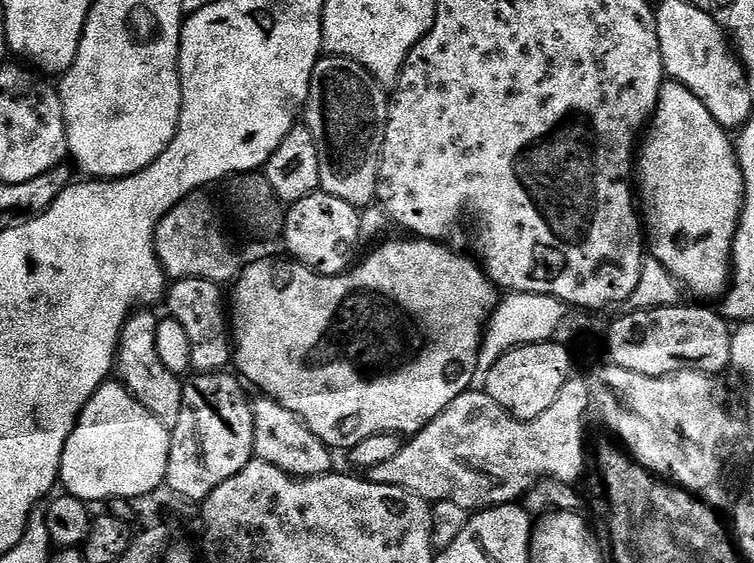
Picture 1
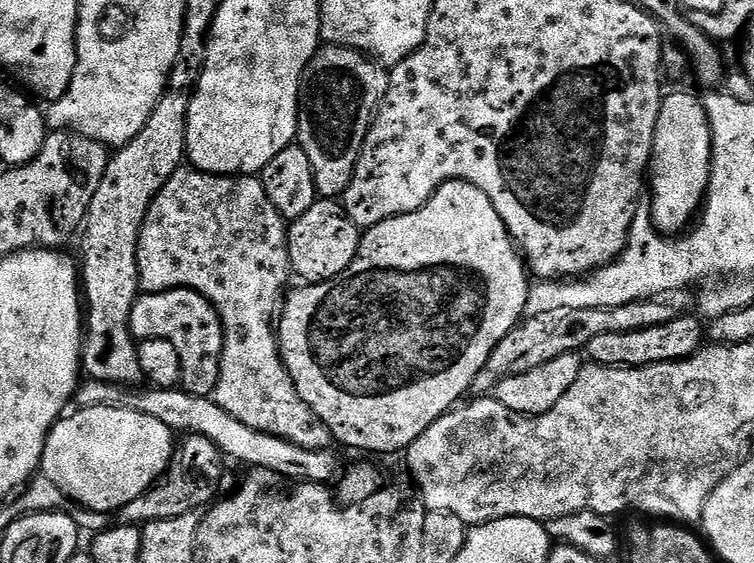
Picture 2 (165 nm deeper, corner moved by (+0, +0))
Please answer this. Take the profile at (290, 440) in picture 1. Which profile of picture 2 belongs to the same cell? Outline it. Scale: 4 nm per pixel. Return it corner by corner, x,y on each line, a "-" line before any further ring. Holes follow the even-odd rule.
191,166
181,167
180,171
173,174
162,186
162,190
154,198
150,210
144,219
144,225
140,231
140,245
138,246
138,266
140,267
140,286
144,292
165,292
171,288
189,288
198,294
202,294
216,307
216,313
220,315
221,322
224,323
224,353
220,359
220,373
218,374
218,386
214,393
214,399
226,414
238,418
242,426
250,426
259,432
265,432
271,436
282,438
286,442
294,442
294,446
302,446
306,450
331,449
334,441
330,430
310,410
296,387
288,368
284,365
284,359
280,356
280,342
278,339
278,313
286,299
290,283
288,279
293,279
292,262
290,250
288,249
288,224
284,215
281,214
270,200
270,194
266,194
264,183
256,176
215,176
209,172
200,172

